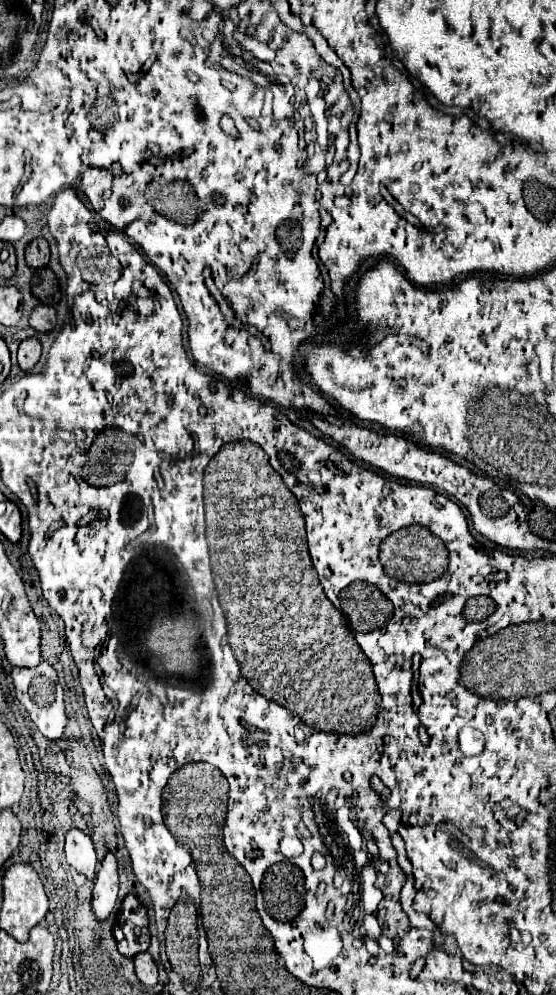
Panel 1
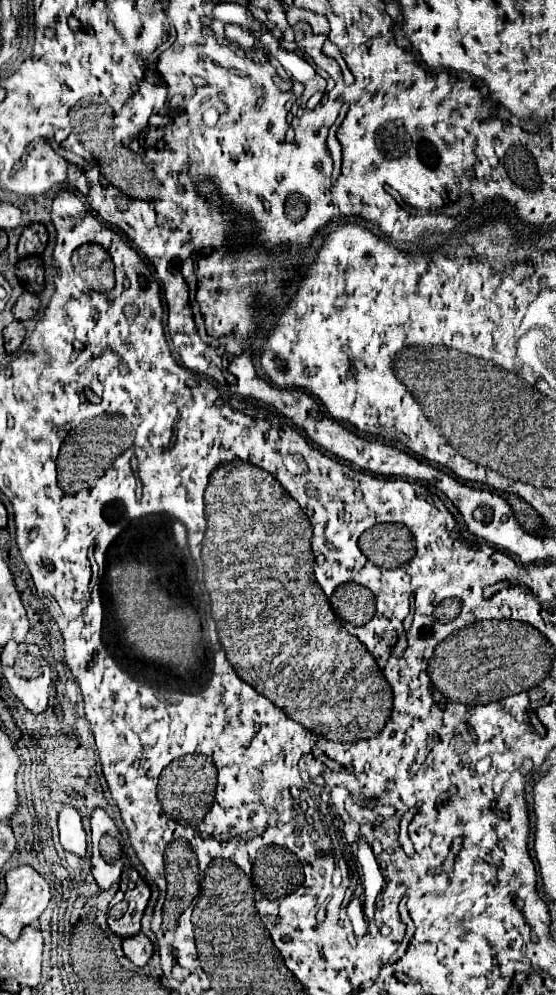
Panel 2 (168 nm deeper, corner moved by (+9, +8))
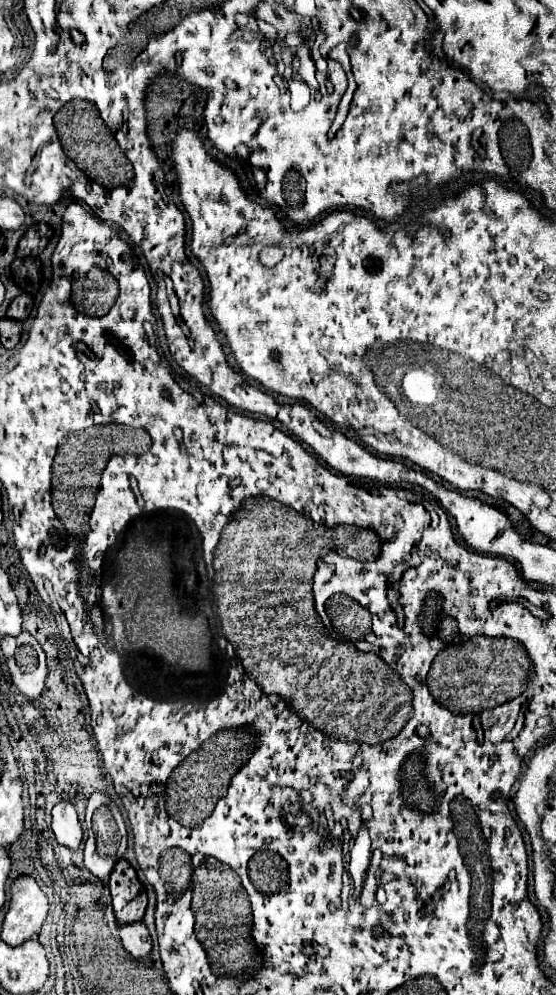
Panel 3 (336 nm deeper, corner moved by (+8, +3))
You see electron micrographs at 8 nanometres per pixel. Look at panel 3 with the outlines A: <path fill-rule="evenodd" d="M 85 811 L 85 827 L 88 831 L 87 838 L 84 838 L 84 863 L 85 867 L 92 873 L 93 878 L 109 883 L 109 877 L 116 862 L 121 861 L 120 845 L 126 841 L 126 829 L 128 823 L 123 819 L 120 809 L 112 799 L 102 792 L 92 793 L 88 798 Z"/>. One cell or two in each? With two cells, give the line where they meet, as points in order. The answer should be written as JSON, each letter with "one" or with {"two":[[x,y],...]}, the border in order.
{"A":"one"}

